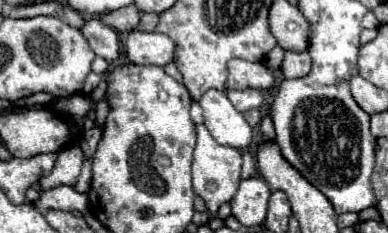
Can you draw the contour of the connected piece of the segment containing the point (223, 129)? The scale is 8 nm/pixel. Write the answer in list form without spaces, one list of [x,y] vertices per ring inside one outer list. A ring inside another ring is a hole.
[[[207,90],[199,104],[203,108],[205,126],[219,144],[233,148],[247,148],[251,144],[251,126],[243,114],[235,110],[225,92]]]

